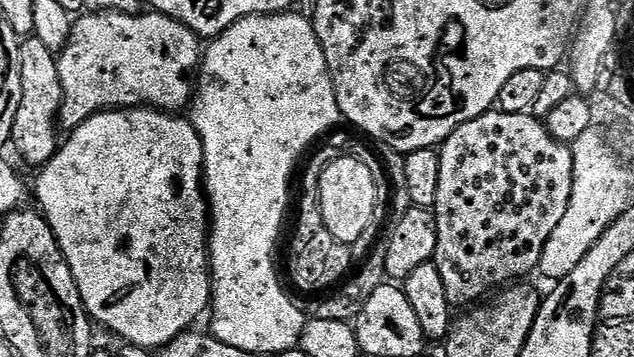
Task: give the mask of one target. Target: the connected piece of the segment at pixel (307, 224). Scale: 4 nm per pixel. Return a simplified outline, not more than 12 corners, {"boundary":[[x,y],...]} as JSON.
{"boundary":[[304,170],[288,274],[300,290],[331,291],[353,269],[353,247],[322,220],[320,173]]}

